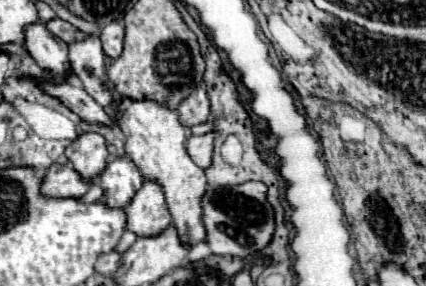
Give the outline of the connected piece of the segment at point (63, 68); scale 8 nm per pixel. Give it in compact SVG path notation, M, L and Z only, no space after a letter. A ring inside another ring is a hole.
M36 21L34 25L26 25L26 49L34 57L34 61L52 73L66 73L70 69L68 63L68 45L58 37L54 37L44 23Z

